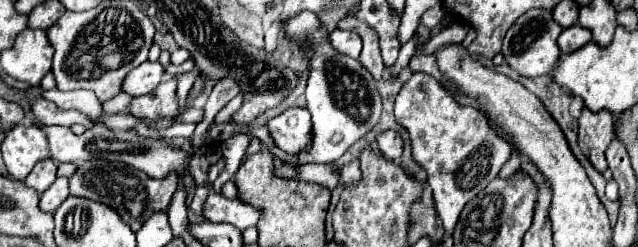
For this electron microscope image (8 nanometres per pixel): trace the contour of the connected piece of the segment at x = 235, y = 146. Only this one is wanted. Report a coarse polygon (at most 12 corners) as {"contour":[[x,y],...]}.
{"contour":[[238,134],[220,144],[225,167],[213,189],[234,178],[251,136]]}

